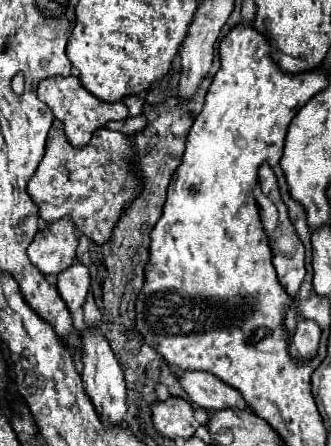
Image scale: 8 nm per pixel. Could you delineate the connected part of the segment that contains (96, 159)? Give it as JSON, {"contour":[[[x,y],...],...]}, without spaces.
{"contour":[[[54,121],[46,141],[46,155],[28,181],[28,195],[38,205],[44,221],[52,223],[68,215],[78,231],[96,245],[104,245],[110,241],[122,213],[142,191],[140,175],[132,171],[132,163],[134,145],[124,133],[102,127],[86,147],[74,149],[64,135],[64,125]]]}

